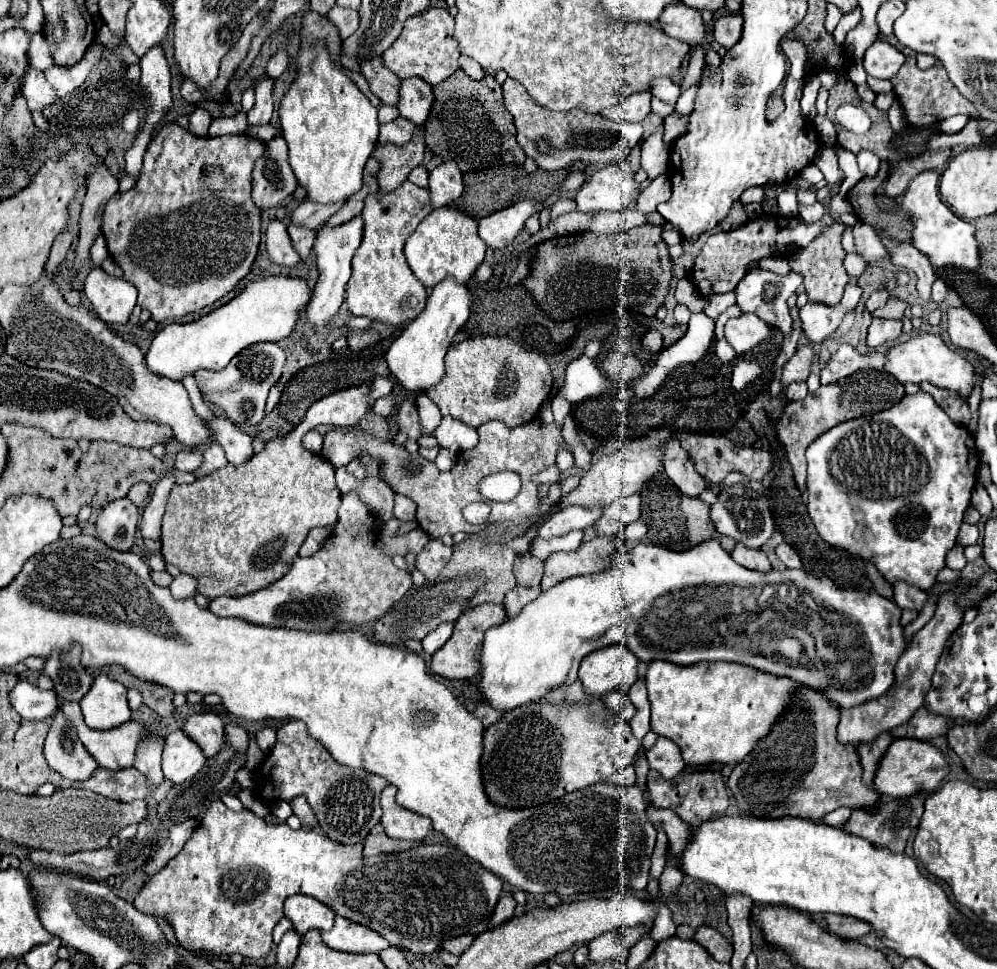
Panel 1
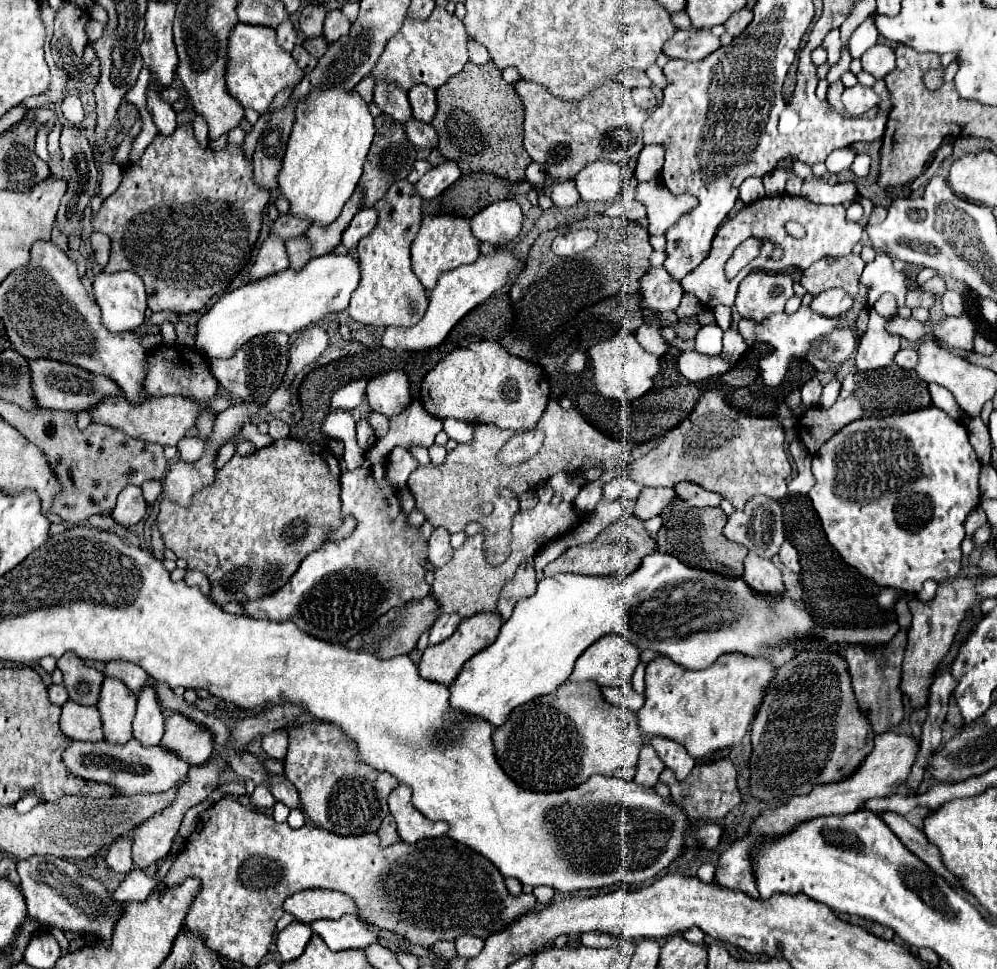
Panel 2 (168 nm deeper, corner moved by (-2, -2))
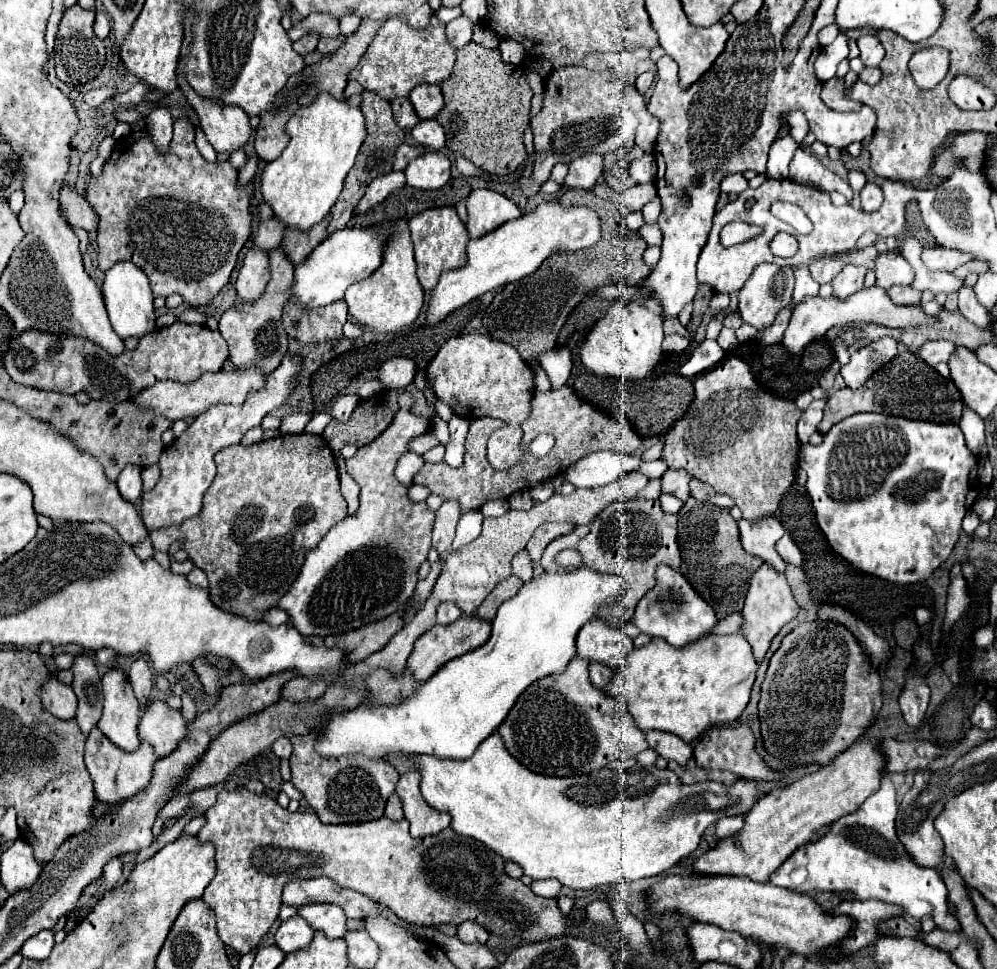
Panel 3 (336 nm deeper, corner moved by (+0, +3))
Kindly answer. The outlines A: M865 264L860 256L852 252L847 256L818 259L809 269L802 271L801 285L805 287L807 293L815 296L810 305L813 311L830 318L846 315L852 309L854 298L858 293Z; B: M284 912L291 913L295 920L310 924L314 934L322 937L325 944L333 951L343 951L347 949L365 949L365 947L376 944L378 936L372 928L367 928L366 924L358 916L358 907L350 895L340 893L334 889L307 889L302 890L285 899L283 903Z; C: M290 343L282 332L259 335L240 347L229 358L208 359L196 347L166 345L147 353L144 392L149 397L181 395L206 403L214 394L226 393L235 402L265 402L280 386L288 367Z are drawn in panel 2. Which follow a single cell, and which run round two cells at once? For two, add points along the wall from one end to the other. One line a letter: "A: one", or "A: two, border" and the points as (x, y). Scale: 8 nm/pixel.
A: two, border (815, 296), (823, 290), (835, 286), (844, 289), (853, 298)
B: two, border (357, 916), (352, 913), (346, 913), (339, 918), (317, 918), (309, 923)
C: two, border (208, 359), (209, 369), (220, 388)

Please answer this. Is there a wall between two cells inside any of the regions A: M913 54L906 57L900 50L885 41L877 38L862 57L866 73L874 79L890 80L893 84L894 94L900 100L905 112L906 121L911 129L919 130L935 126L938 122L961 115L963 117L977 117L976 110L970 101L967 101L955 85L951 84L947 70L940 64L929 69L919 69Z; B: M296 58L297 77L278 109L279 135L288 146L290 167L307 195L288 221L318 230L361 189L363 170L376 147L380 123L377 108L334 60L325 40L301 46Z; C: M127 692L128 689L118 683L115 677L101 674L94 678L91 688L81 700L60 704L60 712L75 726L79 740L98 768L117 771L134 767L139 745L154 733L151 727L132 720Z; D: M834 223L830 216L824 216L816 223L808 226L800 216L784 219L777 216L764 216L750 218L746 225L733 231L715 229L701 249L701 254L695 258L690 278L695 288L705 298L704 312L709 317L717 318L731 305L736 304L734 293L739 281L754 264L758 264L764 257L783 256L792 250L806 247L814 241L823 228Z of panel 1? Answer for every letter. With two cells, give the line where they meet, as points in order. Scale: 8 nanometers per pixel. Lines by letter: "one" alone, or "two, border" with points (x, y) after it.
A: two, border (906, 57), (902, 65), (889, 79)
B: two, border (305, 199), (323, 203), (338, 200), (344, 202)
C: two, border (78, 702), (82, 720), (93, 729), (112, 728), (129, 719), (131, 720)
D: two, border (733, 291), (714, 293), (704, 297)

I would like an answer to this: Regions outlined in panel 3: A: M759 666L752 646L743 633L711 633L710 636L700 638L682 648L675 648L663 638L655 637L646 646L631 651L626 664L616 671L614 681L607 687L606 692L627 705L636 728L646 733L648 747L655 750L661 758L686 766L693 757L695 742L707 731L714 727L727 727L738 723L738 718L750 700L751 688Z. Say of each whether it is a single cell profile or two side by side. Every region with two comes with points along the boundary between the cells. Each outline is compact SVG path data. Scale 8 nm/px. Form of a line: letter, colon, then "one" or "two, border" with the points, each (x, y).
A: two, border (645, 732), (649, 729), (669, 731), (693, 744)

